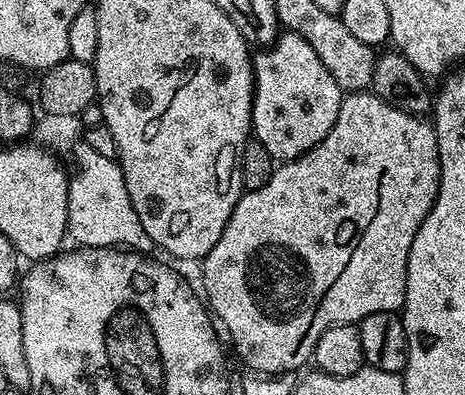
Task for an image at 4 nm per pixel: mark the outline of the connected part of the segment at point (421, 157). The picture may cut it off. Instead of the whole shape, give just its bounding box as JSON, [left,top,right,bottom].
[202,91,439,375]

